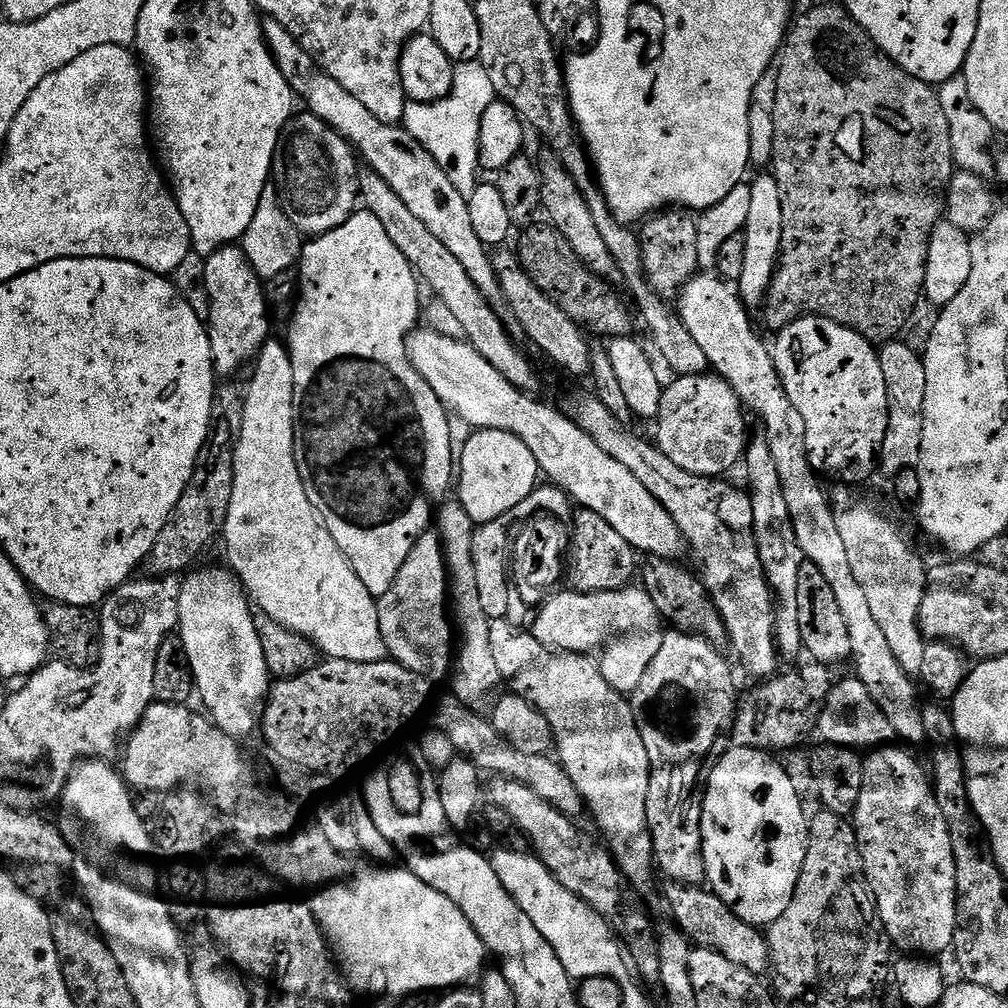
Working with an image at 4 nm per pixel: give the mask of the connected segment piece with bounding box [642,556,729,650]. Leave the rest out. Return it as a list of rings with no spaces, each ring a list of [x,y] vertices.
[[[648,556],[642,564],[642,587],[650,594],[654,606],[658,606],[660,619],[667,622],[677,632],[691,632],[701,636],[713,648],[724,650],[729,647],[728,631],[708,596],[703,579],[695,571],[687,572],[683,563],[675,560],[663,560],[661,556]]]

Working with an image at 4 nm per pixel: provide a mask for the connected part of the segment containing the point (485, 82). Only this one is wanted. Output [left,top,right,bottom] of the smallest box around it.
[402,59,498,197]

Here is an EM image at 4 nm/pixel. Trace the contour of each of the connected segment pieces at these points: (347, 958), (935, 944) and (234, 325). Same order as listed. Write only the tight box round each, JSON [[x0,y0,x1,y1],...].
[[310,866,486,1002],[854,746,956,958],[204,246,270,378]]

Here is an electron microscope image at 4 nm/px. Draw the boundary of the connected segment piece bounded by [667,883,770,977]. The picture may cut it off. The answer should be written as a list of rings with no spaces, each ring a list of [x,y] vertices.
[[[669,883],[667,887],[668,908],[672,911],[673,916],[671,919],[679,928],[680,933],[687,936],[695,947],[714,950],[718,954],[722,954],[722,958],[730,958],[730,962],[734,962],[734,966],[742,966],[742,970],[750,970],[759,977],[763,977],[769,971],[768,937],[757,925],[742,922],[742,918],[733,914],[730,906],[726,906],[726,902],[722,902],[722,898],[718,898],[716,893],[711,890],[705,890],[703,887],[691,884]]]

